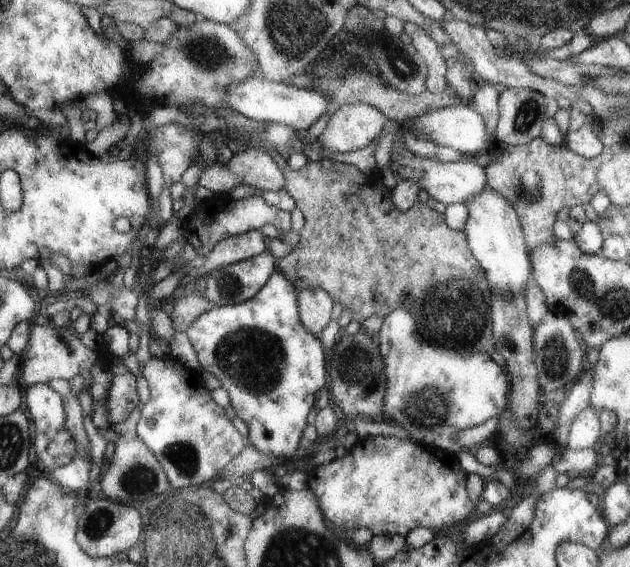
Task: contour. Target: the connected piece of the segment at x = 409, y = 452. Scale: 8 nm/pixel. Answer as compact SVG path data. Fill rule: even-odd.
M377 435L371 437L357 437L354 444L345 452L344 456L334 458L328 463L325 463L325 465L321 464L320 466L313 467L312 470L306 473L306 486L317 498L320 512L325 521L329 521L329 523L333 523L333 525L337 527L345 527L345 529L347 529L347 527L365 527L365 529L371 529L374 536L387 533L389 535L397 534L405 537L405 534L409 533L413 528L441 529L441 527L447 527L447 525L451 525L451 523L463 521L475 507L475 504L467 498L467 492L465 492L466 479L467 474L459 467L455 454L439 449L437 446L417 445L407 438L398 439L394 436Z

